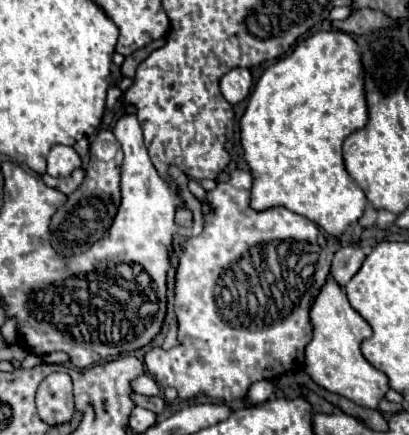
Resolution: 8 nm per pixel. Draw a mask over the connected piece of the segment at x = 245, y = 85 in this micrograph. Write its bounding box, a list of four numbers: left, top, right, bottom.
[220,68,252,104]

